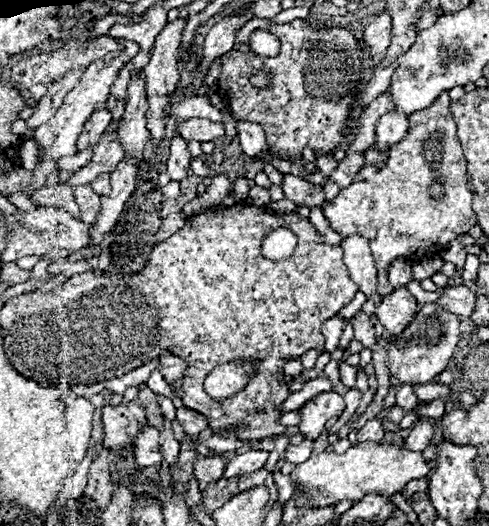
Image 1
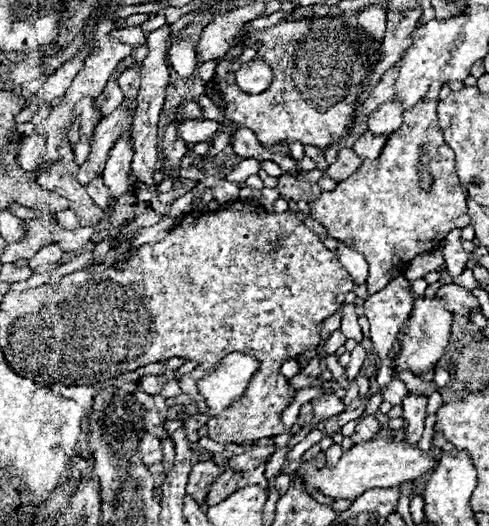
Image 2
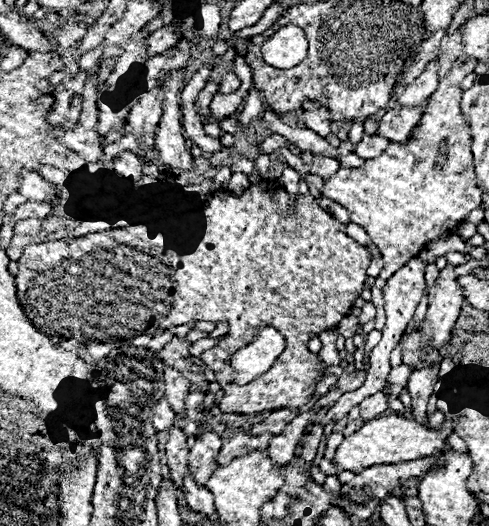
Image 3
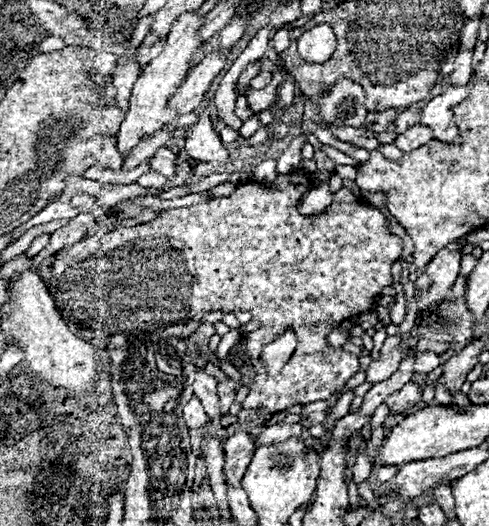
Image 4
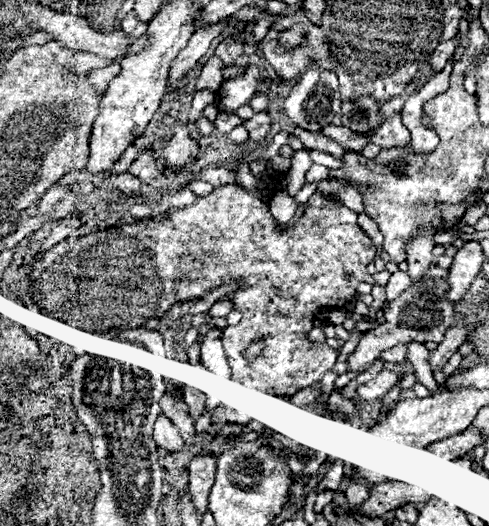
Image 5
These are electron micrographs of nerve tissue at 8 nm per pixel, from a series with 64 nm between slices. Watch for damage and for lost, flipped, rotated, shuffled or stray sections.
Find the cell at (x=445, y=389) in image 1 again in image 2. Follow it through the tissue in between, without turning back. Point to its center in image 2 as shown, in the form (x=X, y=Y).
(x=416, y=384)

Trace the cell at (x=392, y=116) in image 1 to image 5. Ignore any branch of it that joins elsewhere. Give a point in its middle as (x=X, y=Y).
(x=442, y=56)

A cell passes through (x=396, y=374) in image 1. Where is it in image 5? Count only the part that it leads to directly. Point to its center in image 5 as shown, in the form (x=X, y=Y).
(x=467, y=260)

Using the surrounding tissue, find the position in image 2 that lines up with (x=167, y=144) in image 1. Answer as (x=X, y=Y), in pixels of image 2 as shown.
(x=159, y=145)

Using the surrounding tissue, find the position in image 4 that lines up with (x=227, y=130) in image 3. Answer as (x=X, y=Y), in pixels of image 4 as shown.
(x=258, y=119)

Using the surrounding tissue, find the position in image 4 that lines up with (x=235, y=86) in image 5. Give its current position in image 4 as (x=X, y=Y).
(x=258, y=95)

